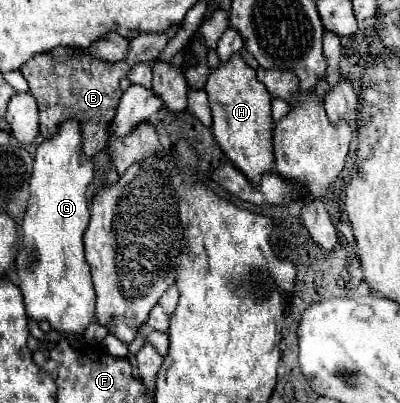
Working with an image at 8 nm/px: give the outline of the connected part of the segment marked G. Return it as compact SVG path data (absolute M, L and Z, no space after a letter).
M70 119L52 135L38 145L34 155L34 171L30 177L30 199L22 219L22 243L16 257L16 275L18 287L24 295L24 305L28 317L42 321L46 319L54 329L64 335L80 335L94 321L94 301L96 293L92 291L92 279L88 271L88 263L84 259L84 231L90 223L90 207L88 207L88 189L94 181L94 163L84 155L80 123Z

